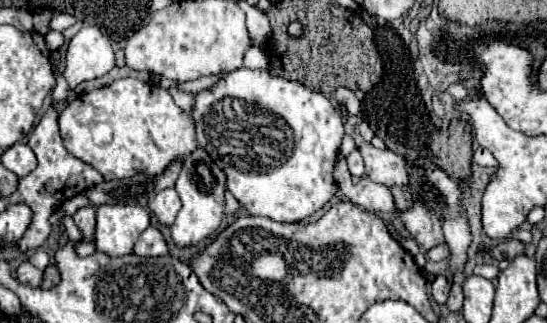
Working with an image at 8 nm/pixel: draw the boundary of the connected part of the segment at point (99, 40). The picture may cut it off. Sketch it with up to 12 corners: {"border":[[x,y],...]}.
{"border":[[86,25],[68,45],[64,77],[72,91],[114,67],[112,45]]}

